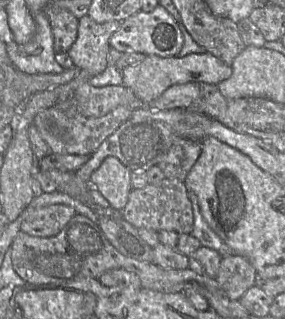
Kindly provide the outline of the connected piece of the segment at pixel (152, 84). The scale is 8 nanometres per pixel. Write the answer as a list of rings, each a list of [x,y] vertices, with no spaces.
[[[209,52],[192,53],[185,57],[159,57],[147,55],[143,61],[127,66],[122,71],[123,85],[144,103],[149,104],[157,99],[165,90],[173,85],[186,83],[205,83],[218,85],[232,75],[232,67],[225,64]]]

